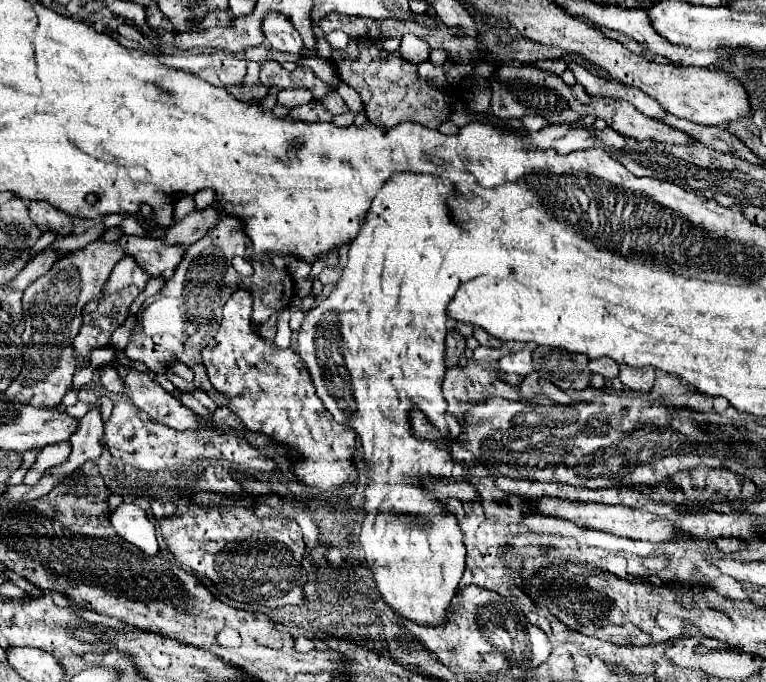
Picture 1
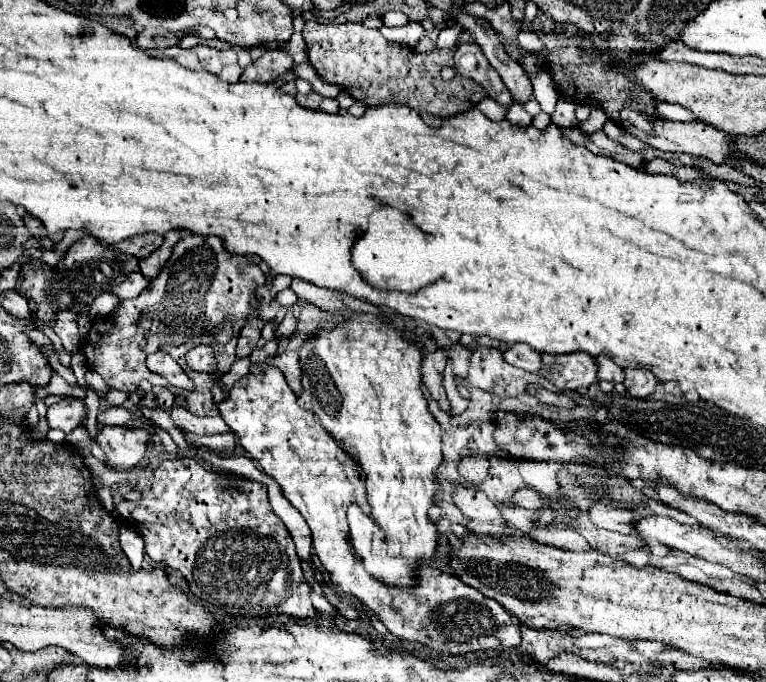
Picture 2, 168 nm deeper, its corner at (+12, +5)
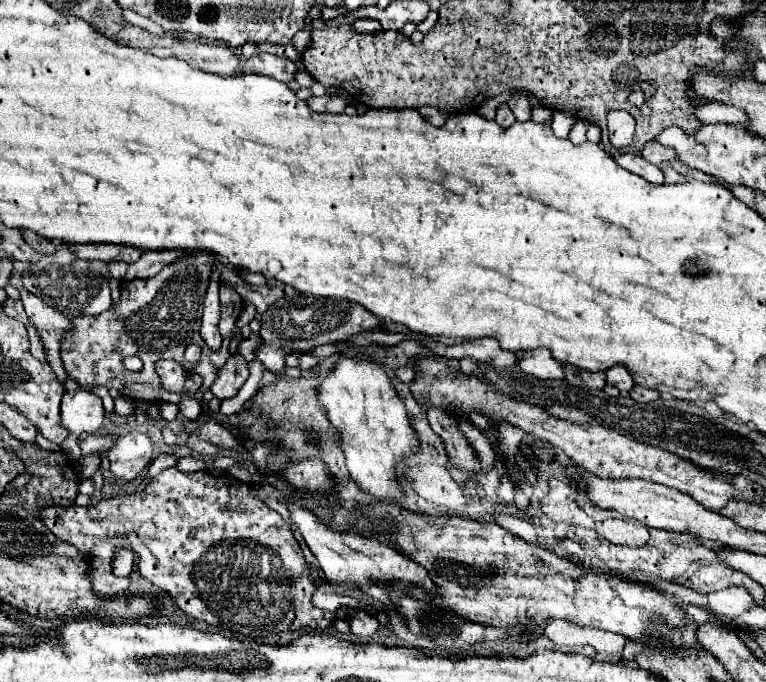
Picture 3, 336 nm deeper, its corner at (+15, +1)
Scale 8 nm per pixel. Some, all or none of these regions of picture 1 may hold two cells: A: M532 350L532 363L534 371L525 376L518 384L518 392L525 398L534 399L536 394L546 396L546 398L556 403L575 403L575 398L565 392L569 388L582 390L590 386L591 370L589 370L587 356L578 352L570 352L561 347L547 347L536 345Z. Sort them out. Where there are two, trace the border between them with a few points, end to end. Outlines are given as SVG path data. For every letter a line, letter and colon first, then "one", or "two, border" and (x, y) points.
A: two, border (534, 371), (550, 381), (565, 390)

